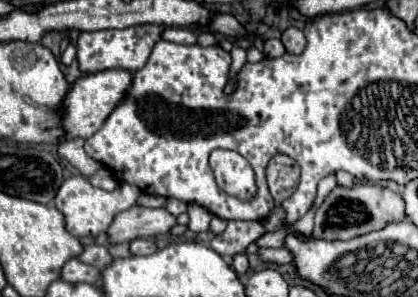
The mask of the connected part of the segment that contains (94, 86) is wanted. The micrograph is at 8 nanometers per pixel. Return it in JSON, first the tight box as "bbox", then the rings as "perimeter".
{"bbox":[62,70,132,138],"perimeter":[[[104,70],[104,72],[96,72],[96,74],[88,74],[78,78],[66,100],[64,100],[64,116],[62,116],[62,126],[66,130],[66,138],[90,138],[90,134],[96,134],[106,118],[114,112],[114,108],[126,98],[130,86],[132,86],[132,72],[128,70]]]}

